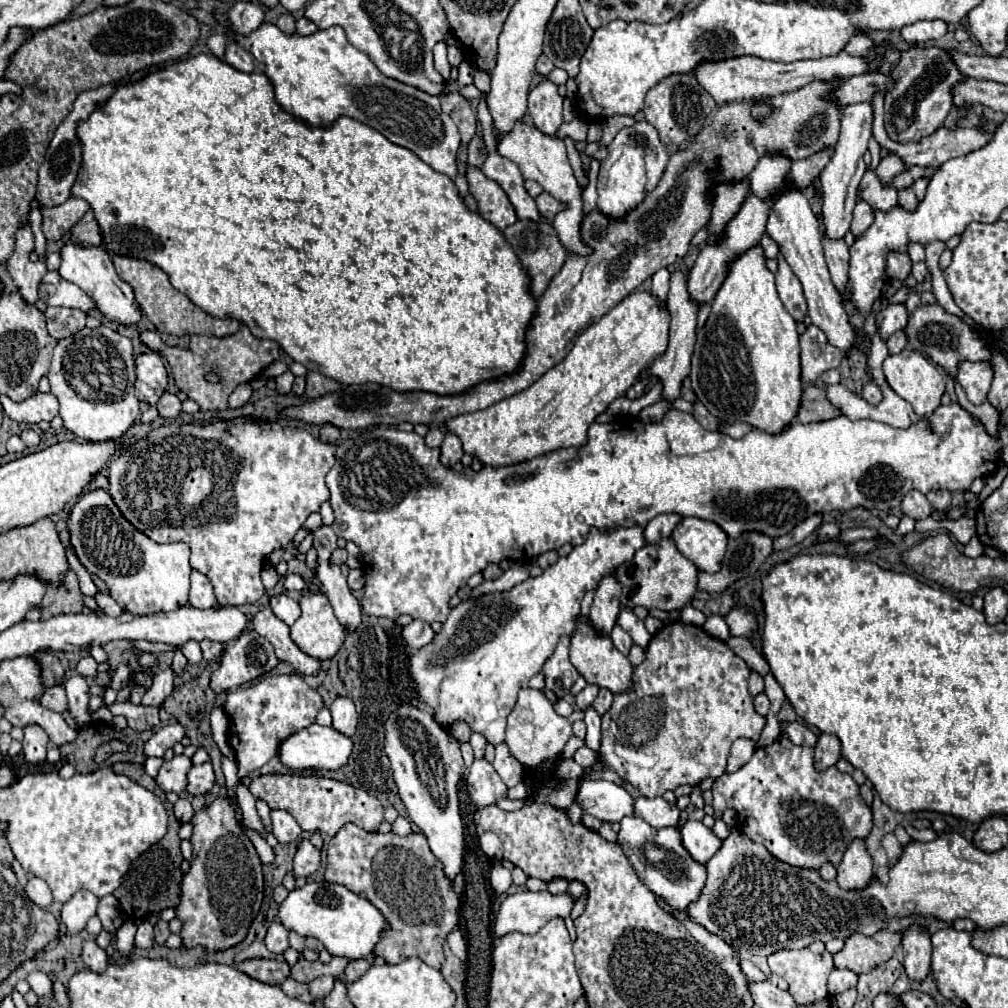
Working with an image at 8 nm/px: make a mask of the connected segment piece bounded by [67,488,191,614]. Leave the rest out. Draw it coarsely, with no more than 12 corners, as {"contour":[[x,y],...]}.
{"contour":[[107,490],[69,514],[71,548],[135,614],[189,598],[189,546],[155,544]]}

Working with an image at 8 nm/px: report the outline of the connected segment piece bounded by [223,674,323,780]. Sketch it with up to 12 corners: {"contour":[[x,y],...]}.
{"contour":[[301,676],[227,694],[239,780],[315,722],[321,696]]}

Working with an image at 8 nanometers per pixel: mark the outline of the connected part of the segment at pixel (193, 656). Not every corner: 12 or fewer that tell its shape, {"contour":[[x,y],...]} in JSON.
{"contour":[[187,640],[181,652],[189,664],[201,662],[199,642]]}

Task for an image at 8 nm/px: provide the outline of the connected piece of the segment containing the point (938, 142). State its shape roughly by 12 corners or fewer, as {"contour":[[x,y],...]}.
{"contour":[[883,96],[873,100],[873,138],[907,166],[941,166],[985,146],[997,124],[945,128],[919,142],[893,142]]}

